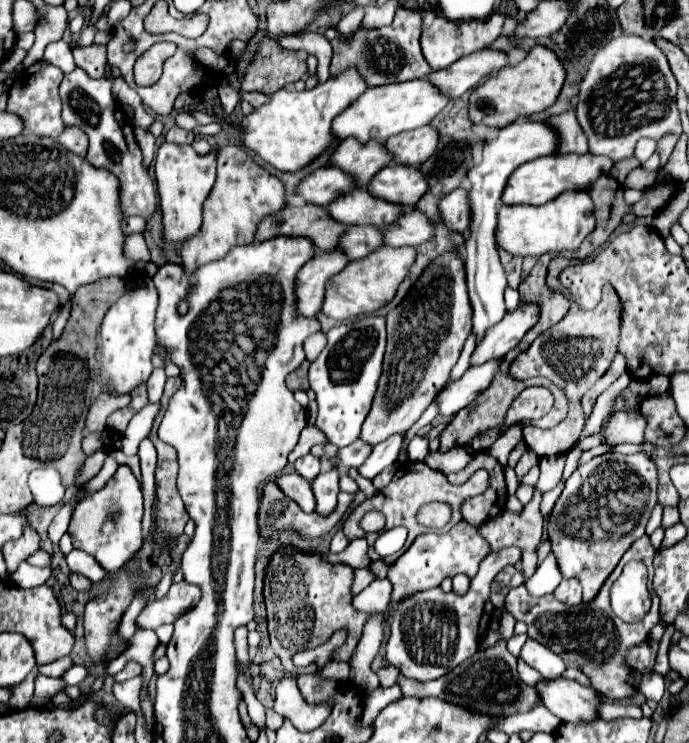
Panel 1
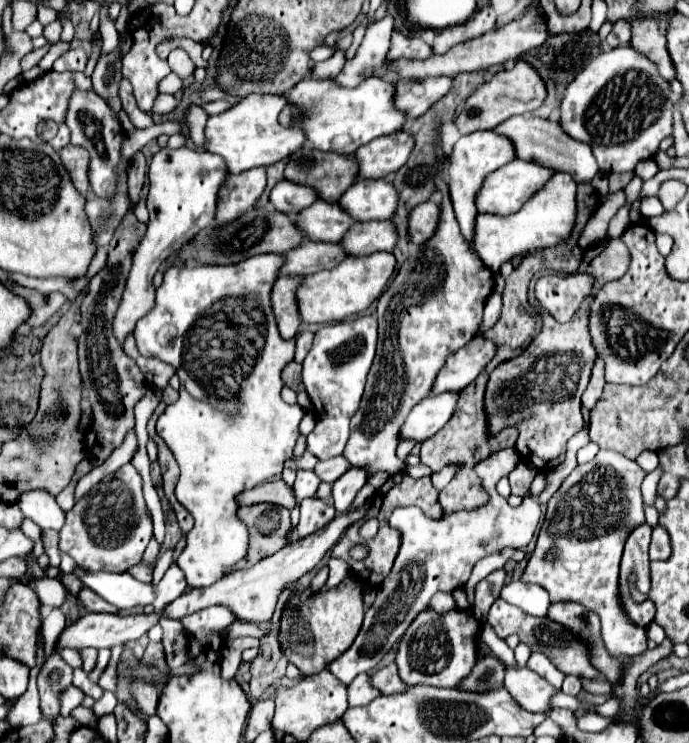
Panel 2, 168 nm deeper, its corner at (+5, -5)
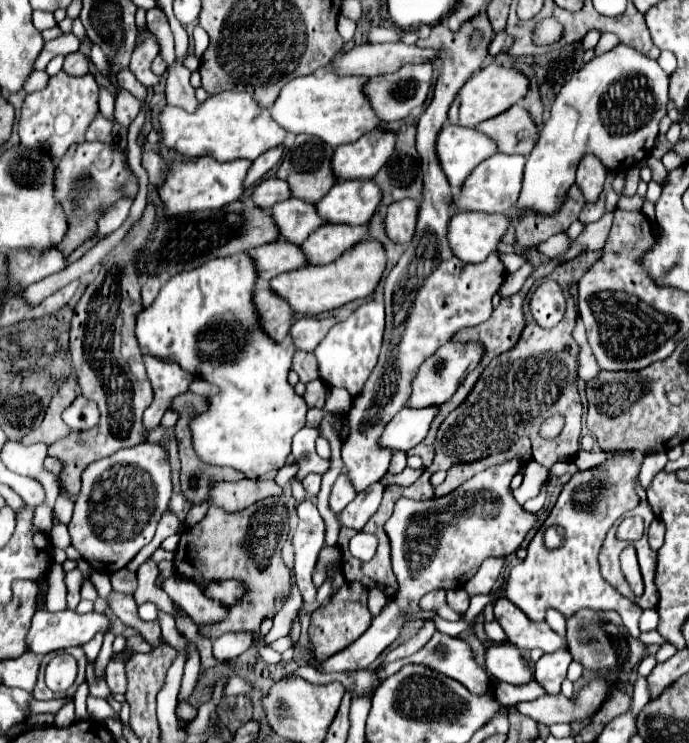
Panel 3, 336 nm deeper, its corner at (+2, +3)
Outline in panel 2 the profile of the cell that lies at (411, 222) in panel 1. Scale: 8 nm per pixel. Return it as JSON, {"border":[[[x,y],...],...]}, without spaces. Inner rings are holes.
{"border":[[[390,221],[356,223],[346,231],[338,243],[346,255],[372,255],[376,251],[392,251],[396,245],[396,231]]]}

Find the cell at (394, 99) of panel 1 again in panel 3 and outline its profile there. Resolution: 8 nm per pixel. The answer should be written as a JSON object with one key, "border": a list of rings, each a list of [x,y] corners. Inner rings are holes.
{"border":[[[331,69],[297,77],[281,89],[277,101],[271,107],[271,113],[275,121],[293,135],[297,133],[315,135],[331,147],[355,143],[359,137],[371,133],[381,123],[365,95],[367,81],[369,77],[337,75]]]}

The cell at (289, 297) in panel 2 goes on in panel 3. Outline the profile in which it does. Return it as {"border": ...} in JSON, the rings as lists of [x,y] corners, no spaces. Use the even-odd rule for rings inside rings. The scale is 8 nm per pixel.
{"border":[[[269,287],[255,289],[253,297],[255,297],[255,305],[259,309],[263,329],[267,329],[267,333],[275,341],[283,341],[289,335],[289,329],[291,329],[291,323],[293,323],[291,305],[285,303],[285,299],[279,297]]]}

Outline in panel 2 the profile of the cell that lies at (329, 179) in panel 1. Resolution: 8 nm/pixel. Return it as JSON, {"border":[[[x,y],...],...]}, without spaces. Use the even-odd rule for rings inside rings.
{"border":[[[280,181],[270,191],[268,199],[278,211],[282,211],[286,215],[294,215],[294,213],[302,211],[306,205],[312,205],[316,201],[316,193],[314,193],[314,189],[296,185],[292,181]]]}

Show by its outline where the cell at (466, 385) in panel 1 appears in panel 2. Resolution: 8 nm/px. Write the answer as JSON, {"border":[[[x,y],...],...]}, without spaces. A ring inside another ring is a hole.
{"border":[[[442,393],[436,397],[426,397],[410,411],[408,419],[402,425],[402,433],[398,439],[412,439],[414,443],[422,443],[436,435],[452,417],[458,401],[458,393]]]}

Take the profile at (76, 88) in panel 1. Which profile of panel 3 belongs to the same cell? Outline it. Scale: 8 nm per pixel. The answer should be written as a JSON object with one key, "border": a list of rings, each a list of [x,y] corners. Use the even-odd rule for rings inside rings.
{"border":[[[97,111],[97,115],[93,117],[85,131],[85,141],[101,141],[105,145],[115,145],[113,121],[109,121],[107,117],[103,117],[101,111]]]}

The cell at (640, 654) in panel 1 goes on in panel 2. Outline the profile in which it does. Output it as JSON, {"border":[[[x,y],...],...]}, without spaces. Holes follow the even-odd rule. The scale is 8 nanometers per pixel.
{"border":[[[598,451],[598,455],[584,463],[578,465],[568,479],[562,483],[562,487],[554,493],[554,497],[548,501],[548,511],[546,519],[542,525],[542,531],[538,535],[536,549],[532,551],[528,565],[522,573],[524,583],[536,583],[544,587],[550,595],[550,603],[580,603],[586,609],[594,611],[602,619],[602,637],[608,647],[608,651],[614,657],[620,655],[638,655],[646,651],[646,635],[644,627],[634,625],[630,617],[626,617],[626,611],[622,607],[620,595],[618,595],[618,579],[620,579],[620,559],[624,551],[626,537],[632,533],[636,525],[644,521],[644,509],[642,509],[642,493],[640,493],[640,483],[644,479],[644,469],[624,457],[618,451]]]}

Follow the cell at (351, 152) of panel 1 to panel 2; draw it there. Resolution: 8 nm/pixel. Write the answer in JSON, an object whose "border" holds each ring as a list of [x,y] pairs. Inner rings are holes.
{"border":[[[302,147],[296,153],[292,153],[284,169],[284,179],[298,185],[312,187],[316,191],[316,197],[326,203],[336,203],[342,197],[342,193],[356,181],[356,177],[358,177],[358,165],[354,159],[338,153],[310,149],[310,147]]]}

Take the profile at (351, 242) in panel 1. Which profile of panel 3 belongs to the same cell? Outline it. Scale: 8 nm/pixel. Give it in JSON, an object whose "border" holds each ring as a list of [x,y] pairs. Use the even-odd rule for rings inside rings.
{"border":[[[285,239],[251,249],[249,255],[257,261],[257,273],[263,281],[271,281],[281,273],[307,265],[307,255],[303,253],[303,249],[297,243]]]}

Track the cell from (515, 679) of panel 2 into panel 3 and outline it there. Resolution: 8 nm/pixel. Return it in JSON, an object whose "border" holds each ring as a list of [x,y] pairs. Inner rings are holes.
{"border":[[[509,643],[491,645],[491,649],[485,655],[485,669],[491,677],[511,685],[525,685],[533,681],[533,671],[525,655]]]}

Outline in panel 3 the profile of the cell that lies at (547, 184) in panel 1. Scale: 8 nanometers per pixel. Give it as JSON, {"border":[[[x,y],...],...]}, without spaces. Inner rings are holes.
{"border":[[[495,153],[493,157],[485,159],[465,181],[465,189],[461,189],[459,197],[455,197],[457,209],[473,209],[473,211],[487,211],[487,213],[505,213],[509,211],[521,191],[521,177],[523,177],[525,157],[523,155],[505,155]]]}

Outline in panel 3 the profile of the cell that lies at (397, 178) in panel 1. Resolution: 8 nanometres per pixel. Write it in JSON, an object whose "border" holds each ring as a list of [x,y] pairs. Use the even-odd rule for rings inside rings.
{"border":[[[373,179],[337,181],[315,207],[327,223],[363,225],[371,221],[383,199],[381,195],[383,193]]]}

